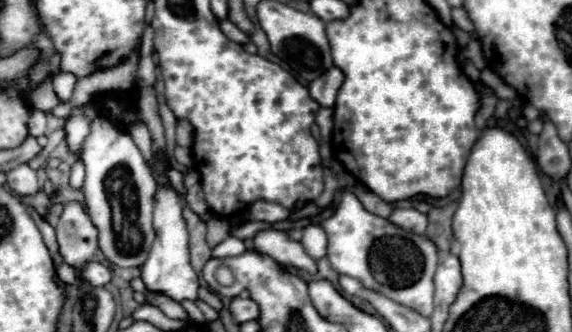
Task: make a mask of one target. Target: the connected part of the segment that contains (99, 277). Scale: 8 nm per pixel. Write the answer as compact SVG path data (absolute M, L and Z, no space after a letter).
M91 261L81 269L79 279L91 283L93 287L103 287L103 285L107 285L111 281L111 269L101 265L99 261Z

